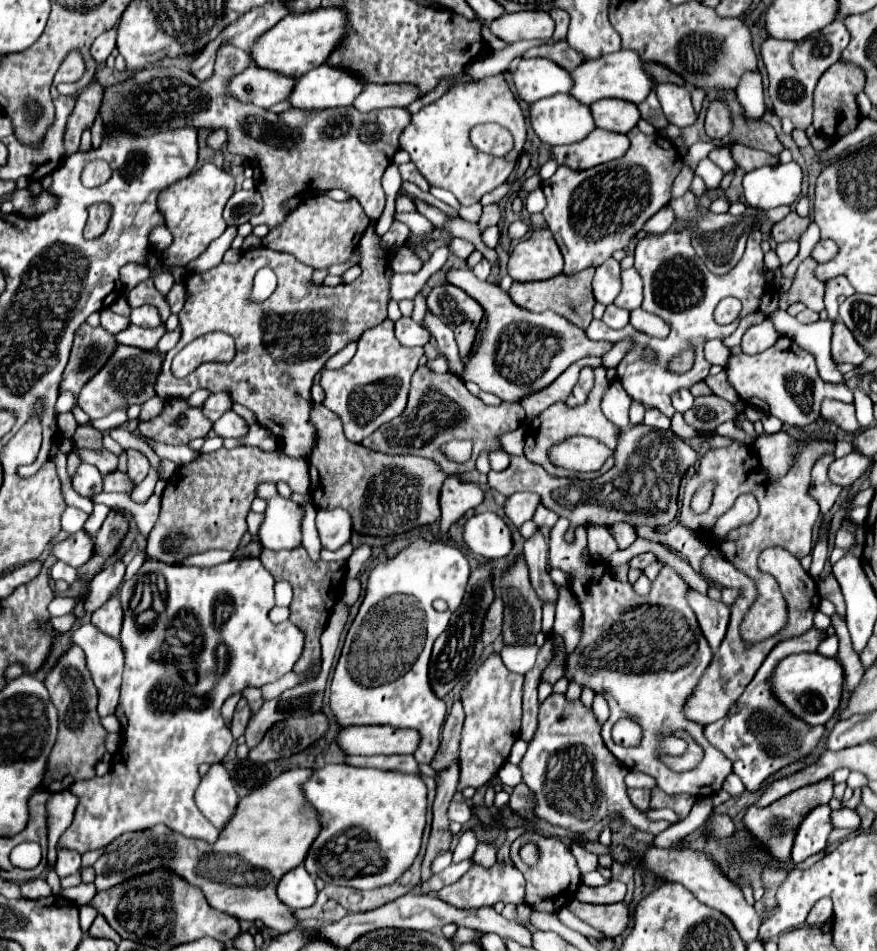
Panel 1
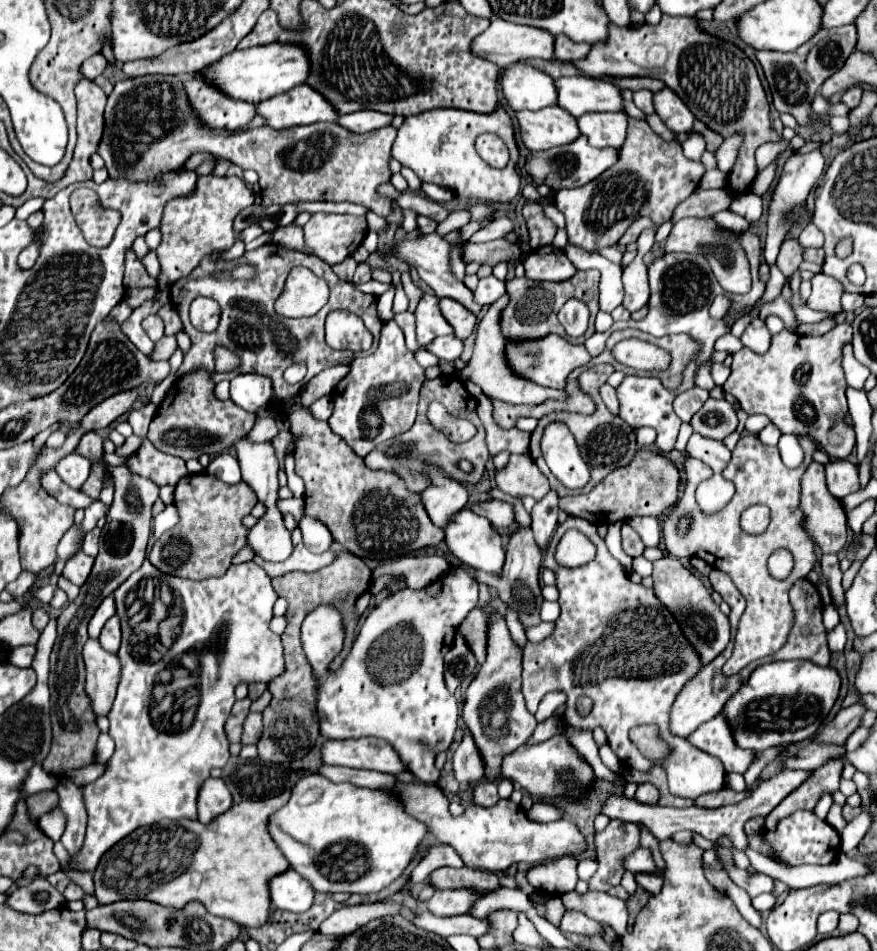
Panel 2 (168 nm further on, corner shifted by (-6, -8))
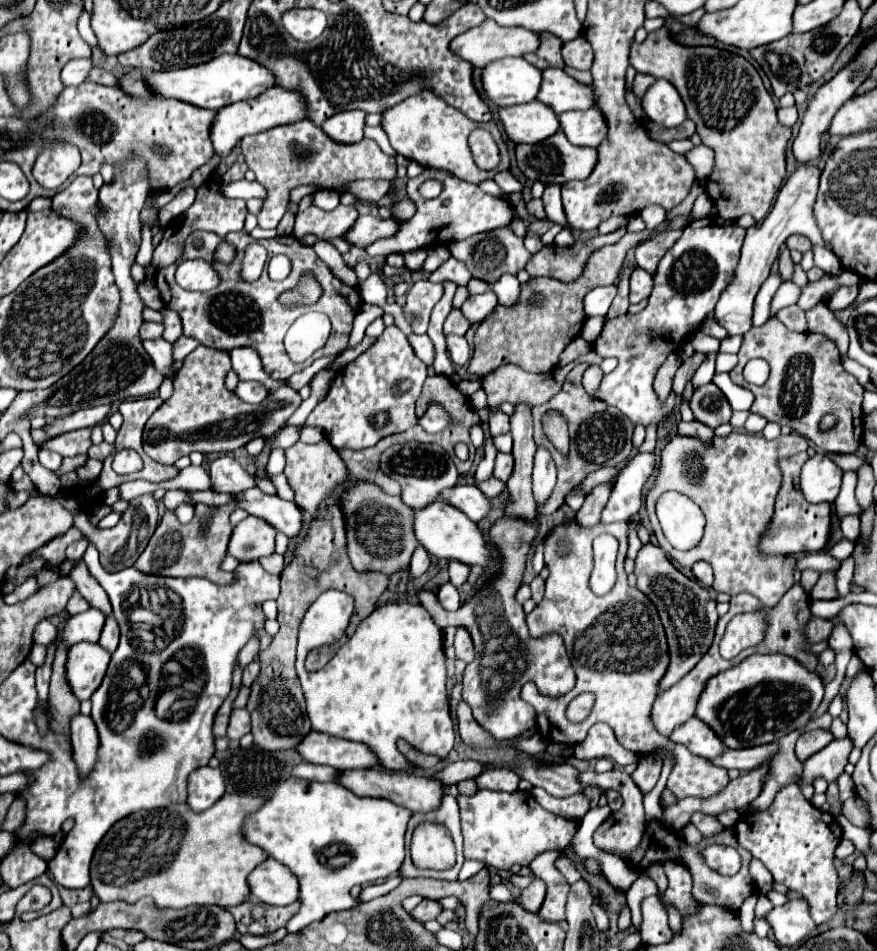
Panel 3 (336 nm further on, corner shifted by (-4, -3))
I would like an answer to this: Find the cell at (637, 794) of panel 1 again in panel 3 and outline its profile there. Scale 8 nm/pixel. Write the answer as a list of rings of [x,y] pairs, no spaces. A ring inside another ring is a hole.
[[[649,753],[649,755],[643,755],[639,759],[639,765],[637,765],[637,769],[633,771],[631,777],[635,779],[637,787],[643,793],[649,793],[659,781],[661,767],[663,767],[663,759],[659,755],[655,755],[655,753]]]

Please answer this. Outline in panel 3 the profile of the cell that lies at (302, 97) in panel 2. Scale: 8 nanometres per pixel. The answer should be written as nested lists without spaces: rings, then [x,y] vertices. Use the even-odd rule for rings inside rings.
[[[271,87],[253,99],[245,99],[245,101],[221,107],[211,123],[209,135],[211,135],[211,143],[213,143],[215,153],[221,159],[225,159],[231,153],[231,149],[237,145],[237,141],[241,141],[245,135],[255,135],[255,133],[267,131],[271,127],[295,123],[301,119],[305,119],[303,99],[299,99],[299,95],[295,95],[295,91],[283,91],[279,87]]]

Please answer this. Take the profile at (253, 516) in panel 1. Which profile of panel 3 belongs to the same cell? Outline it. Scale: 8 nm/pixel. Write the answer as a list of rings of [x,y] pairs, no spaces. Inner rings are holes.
[[[257,487],[245,489],[241,493],[215,493],[213,491],[189,491],[191,498],[197,503],[207,505],[229,505],[235,503],[239,509],[247,511],[249,515],[261,517],[267,523],[271,523],[277,531],[285,533],[287,537],[299,535],[303,521],[301,521],[301,509],[293,501],[283,501],[277,495],[267,495]]]

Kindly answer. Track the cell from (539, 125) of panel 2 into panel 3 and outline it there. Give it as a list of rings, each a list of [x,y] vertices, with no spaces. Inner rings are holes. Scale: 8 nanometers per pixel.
[[[539,101],[501,107],[499,119],[513,143],[539,143],[559,131],[559,119]]]

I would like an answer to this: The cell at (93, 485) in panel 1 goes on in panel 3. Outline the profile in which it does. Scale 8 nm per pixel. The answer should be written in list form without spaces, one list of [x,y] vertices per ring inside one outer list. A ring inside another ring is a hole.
[[[39,449],[39,463],[51,471],[57,471],[61,467],[61,455],[55,455],[55,451],[47,451],[47,449]]]

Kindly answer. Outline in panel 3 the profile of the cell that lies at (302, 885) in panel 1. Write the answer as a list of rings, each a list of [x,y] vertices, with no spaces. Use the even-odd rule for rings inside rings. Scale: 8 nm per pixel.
[[[265,859],[257,865],[249,873],[247,883],[251,895],[267,905],[289,905],[299,897],[299,881],[275,859]]]

